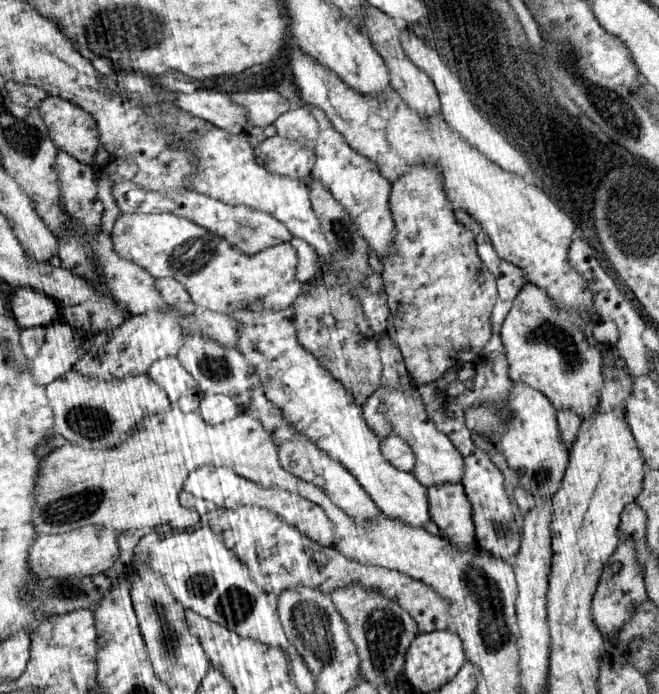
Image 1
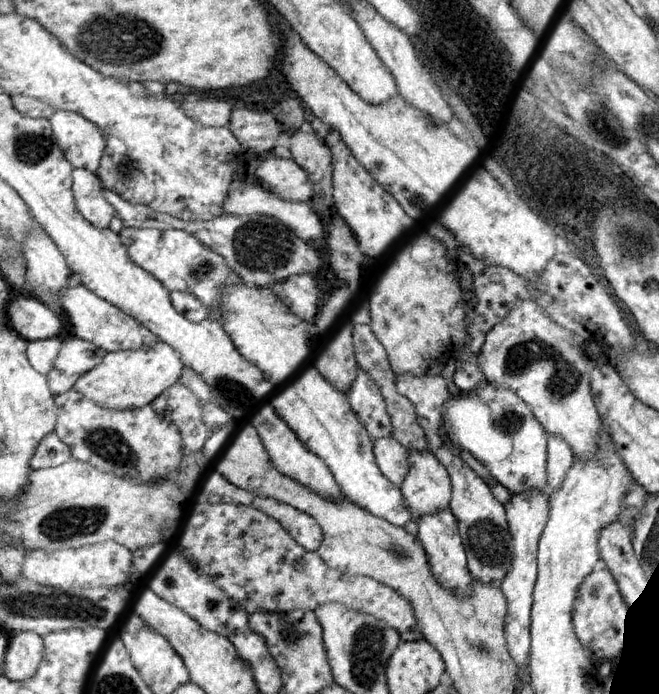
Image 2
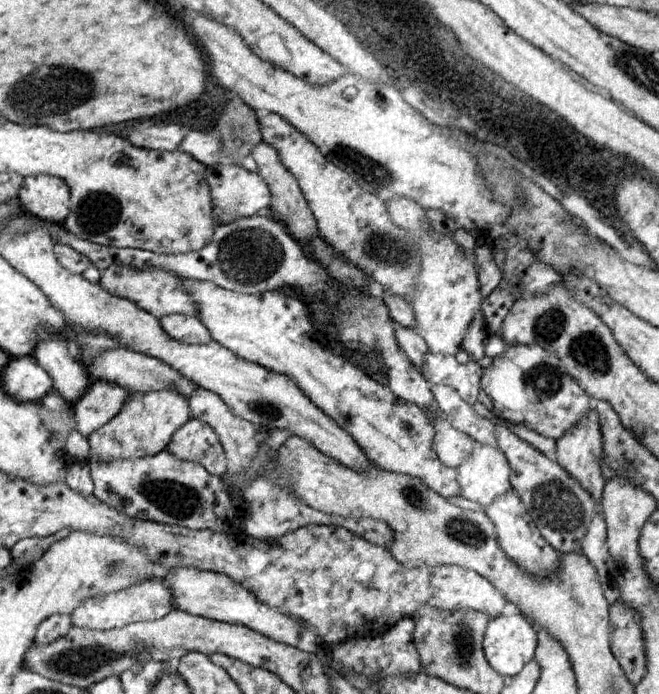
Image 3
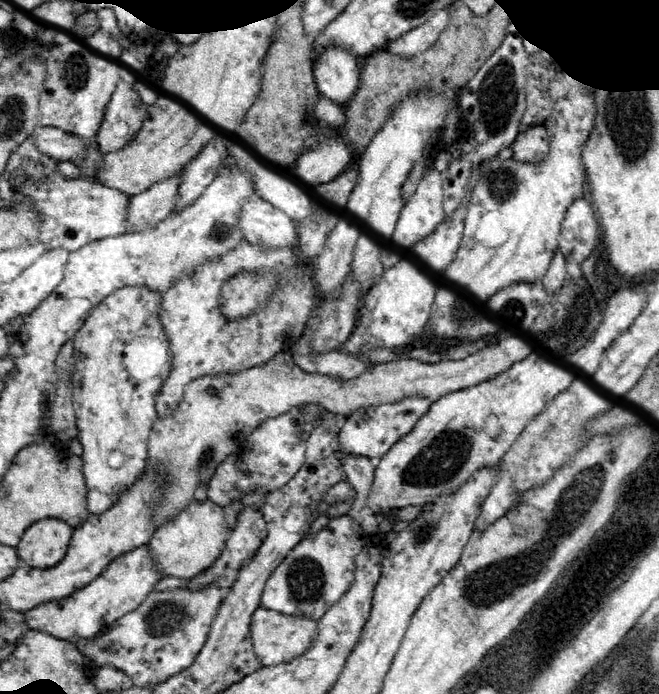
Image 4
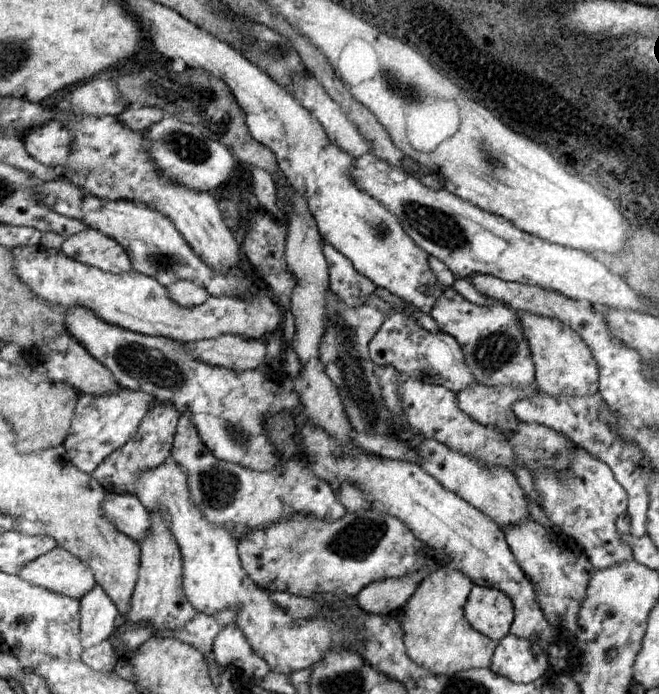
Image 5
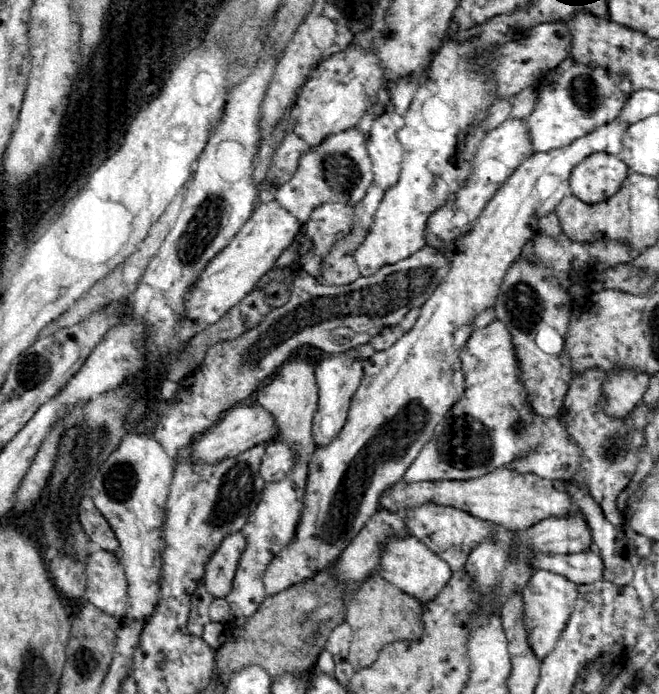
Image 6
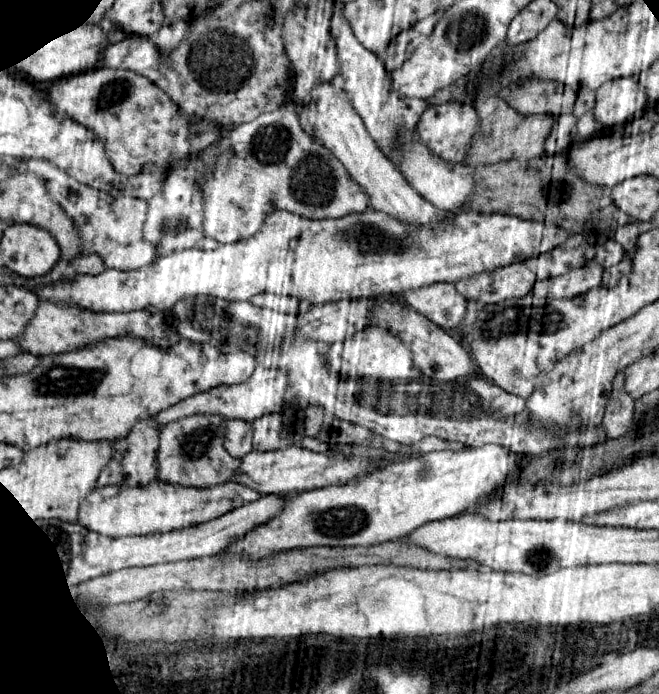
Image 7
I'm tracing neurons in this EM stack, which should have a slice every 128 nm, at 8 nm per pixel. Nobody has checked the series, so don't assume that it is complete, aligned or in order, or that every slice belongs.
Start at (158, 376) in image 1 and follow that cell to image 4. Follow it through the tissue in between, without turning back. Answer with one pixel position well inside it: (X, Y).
(266, 227)

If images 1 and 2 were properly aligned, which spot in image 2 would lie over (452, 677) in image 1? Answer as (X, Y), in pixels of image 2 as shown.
(436, 688)

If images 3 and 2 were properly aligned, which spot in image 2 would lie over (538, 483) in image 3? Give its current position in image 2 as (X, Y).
(476, 519)

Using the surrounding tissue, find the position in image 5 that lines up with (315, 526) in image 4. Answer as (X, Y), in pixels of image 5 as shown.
(450, 342)

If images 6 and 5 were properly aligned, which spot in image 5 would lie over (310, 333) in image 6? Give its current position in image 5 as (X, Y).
(322, 330)

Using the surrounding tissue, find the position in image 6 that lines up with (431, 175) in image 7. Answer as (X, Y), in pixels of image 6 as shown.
(397, 535)

